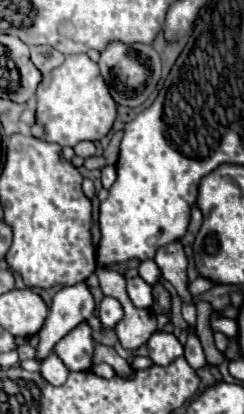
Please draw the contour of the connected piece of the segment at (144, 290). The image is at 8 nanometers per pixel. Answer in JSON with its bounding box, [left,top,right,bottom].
[126,277,152,309]

